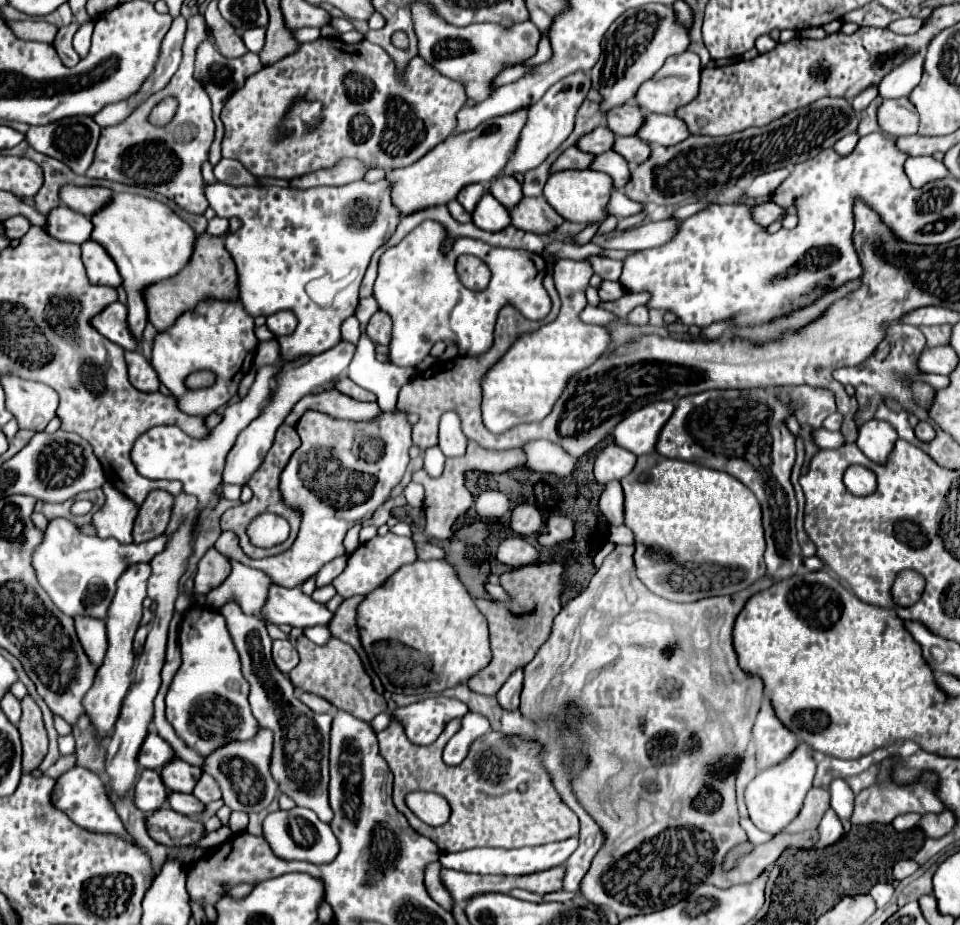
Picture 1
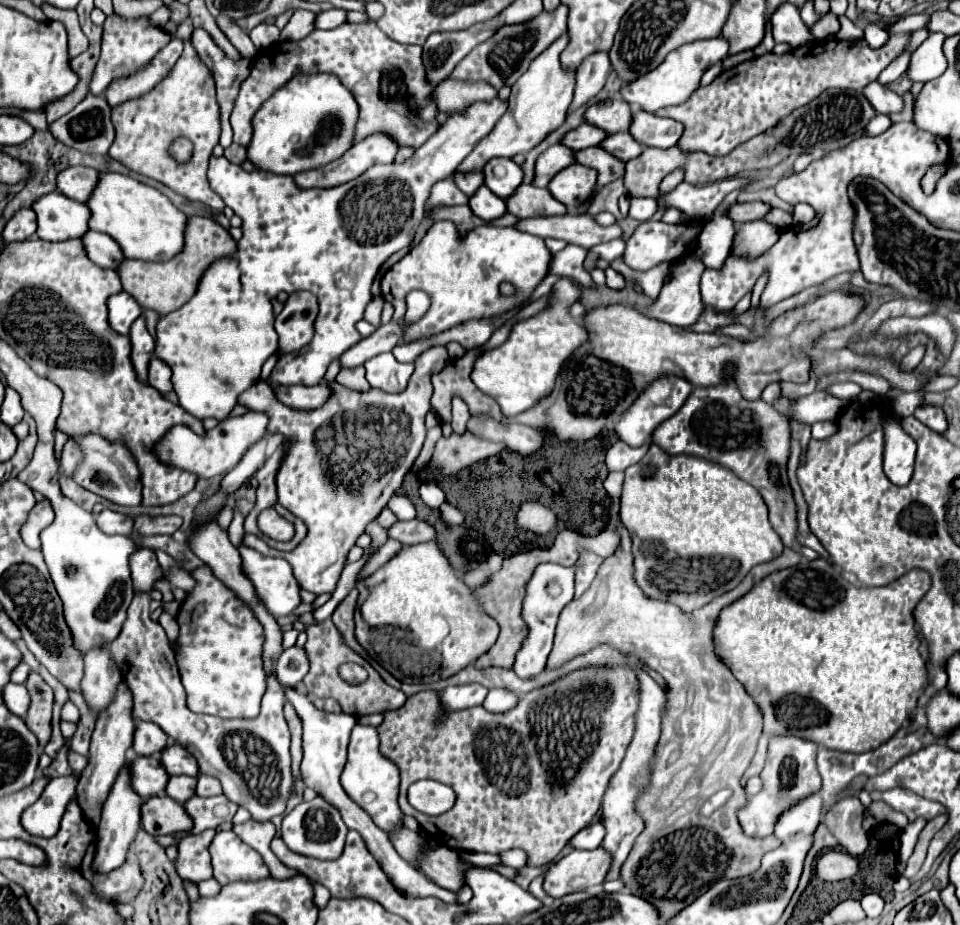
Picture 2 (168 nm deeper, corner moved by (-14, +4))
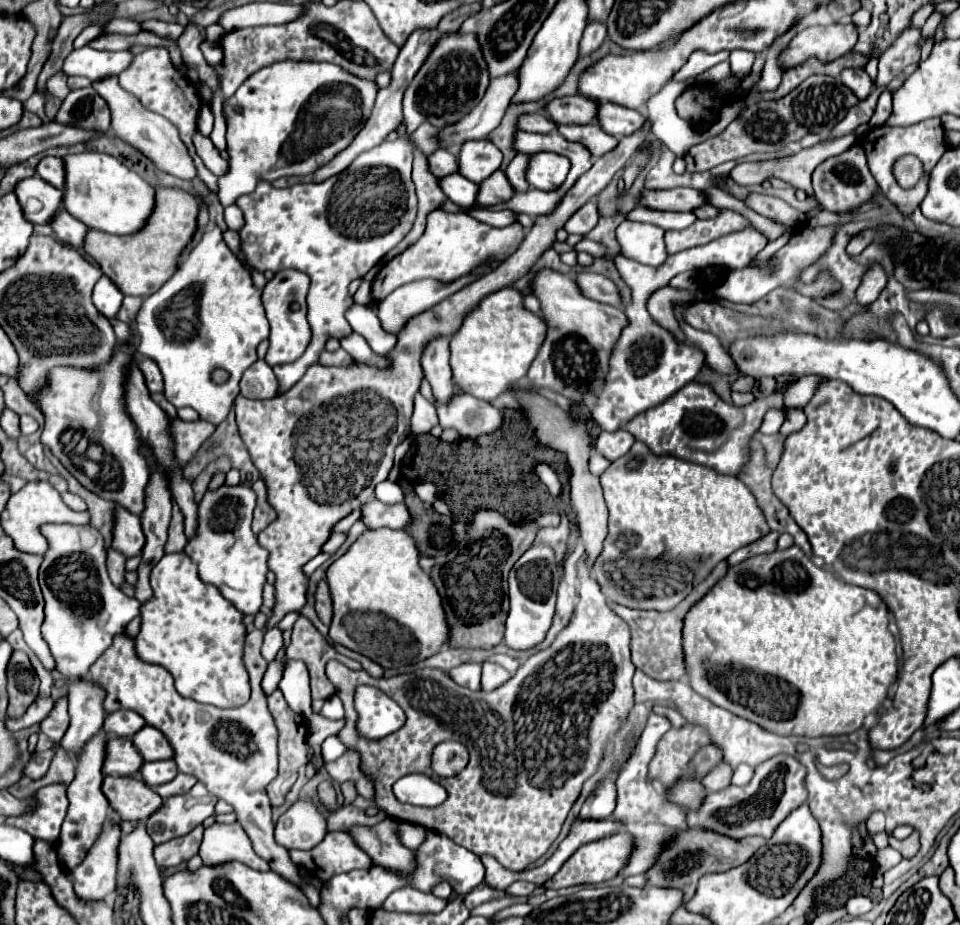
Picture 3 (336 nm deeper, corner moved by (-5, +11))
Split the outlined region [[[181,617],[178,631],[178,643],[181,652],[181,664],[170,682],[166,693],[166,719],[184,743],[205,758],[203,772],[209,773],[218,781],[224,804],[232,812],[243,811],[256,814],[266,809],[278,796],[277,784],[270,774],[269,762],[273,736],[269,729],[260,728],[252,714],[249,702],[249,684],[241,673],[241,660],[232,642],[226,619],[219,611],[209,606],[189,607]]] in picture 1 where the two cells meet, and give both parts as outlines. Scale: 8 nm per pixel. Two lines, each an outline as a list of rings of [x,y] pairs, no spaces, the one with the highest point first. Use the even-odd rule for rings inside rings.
[[[209,606],[189,608],[179,624],[181,664],[166,693],[165,714],[176,735],[205,758],[234,741],[254,740],[261,728],[252,714],[249,684],[242,676],[241,660],[226,619]]]
[[[261,728],[254,740],[234,741],[233,744],[224,745],[217,752],[205,757],[205,766],[202,770],[218,781],[224,804],[232,812],[243,811],[254,815],[266,809],[278,796],[277,784],[270,774],[269,767],[272,746],[271,732],[269,729]]]

